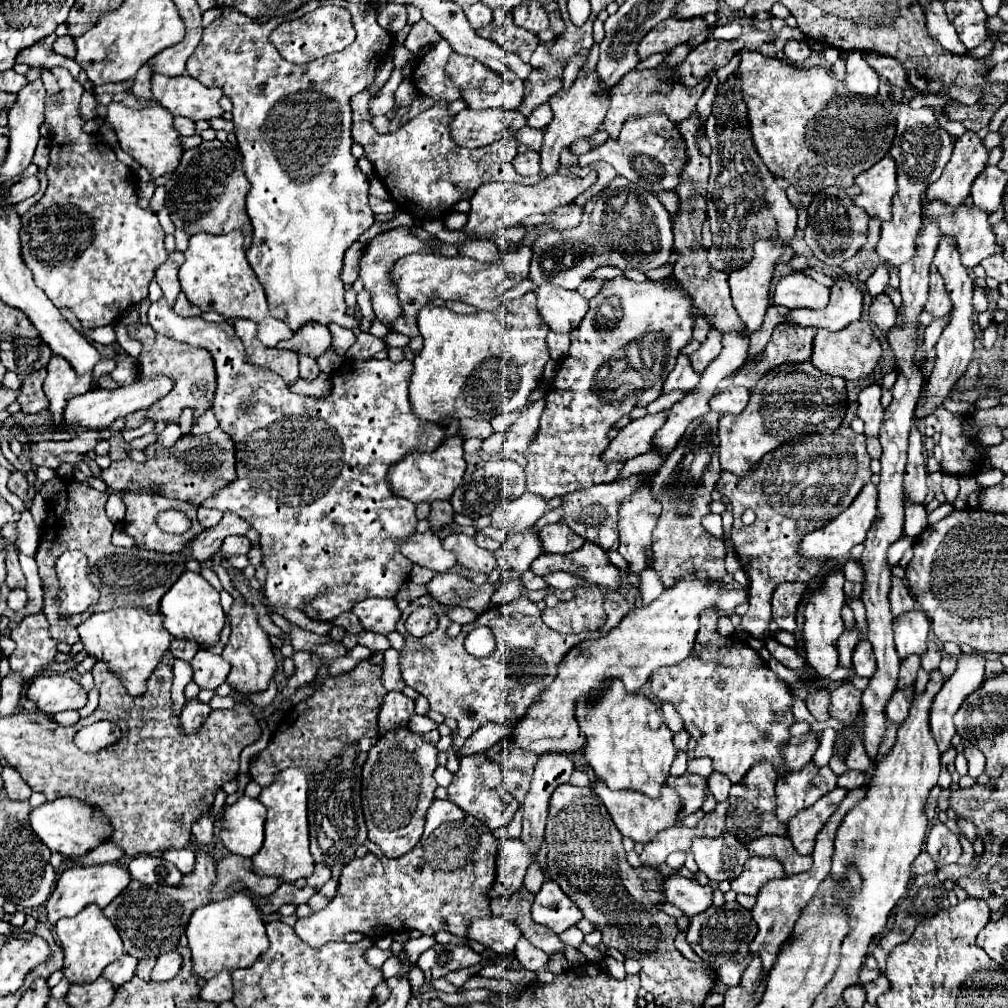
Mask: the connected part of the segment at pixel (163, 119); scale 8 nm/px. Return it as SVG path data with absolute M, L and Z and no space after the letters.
M111 101L107 105L107 115L101 119L101 123L107 123L115 131L121 149L149 171L151 181L165 175L167 171L177 169L183 149L179 145L179 133L173 129L173 115L161 105L131 109L123 101Z

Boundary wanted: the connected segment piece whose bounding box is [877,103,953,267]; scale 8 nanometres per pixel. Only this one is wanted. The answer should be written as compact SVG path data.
M897 103L897 135L889 155L897 161L897 183L899 189L893 197L893 217L883 223L881 239L877 245L877 255L893 265L901 265L913 257L913 239L921 225L921 197L929 183L937 181L951 157L951 137L939 127L933 109L921 107L913 109L905 103Z

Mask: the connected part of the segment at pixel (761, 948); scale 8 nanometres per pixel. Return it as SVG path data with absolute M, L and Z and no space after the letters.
M857 789L857 791L849 791L847 797L841 801L839 809L831 815L831 819L827 821L827 825L821 829L821 833L817 835L817 843L815 843L815 851L813 851L813 865L809 871L805 873L797 873L791 877L783 877L777 881L769 881L769 885L765 885L761 889L761 893L757 893L757 903L753 907L753 919L759 927L759 933L755 937L755 941L749 945L749 957L759 957L761 959L761 969L763 975L767 975L767 971L773 967L779 947L785 941L785 937L789 937L789 933L793 931L793 925L801 913L801 909L807 905L807 901L815 895L819 883L829 875L831 871L831 857L833 857L833 839L835 839L835 831L841 823L841 819L845 817L845 813L865 795L865 789Z

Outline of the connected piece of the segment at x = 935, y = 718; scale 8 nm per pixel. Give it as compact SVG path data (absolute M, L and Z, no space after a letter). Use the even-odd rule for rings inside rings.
M963 653L957 661L957 671L945 681L943 689L937 693L931 707L931 733L937 741L939 751L947 751L951 745L951 737L955 735L953 715L963 703L963 699L973 693L985 675L985 657L981 653Z

